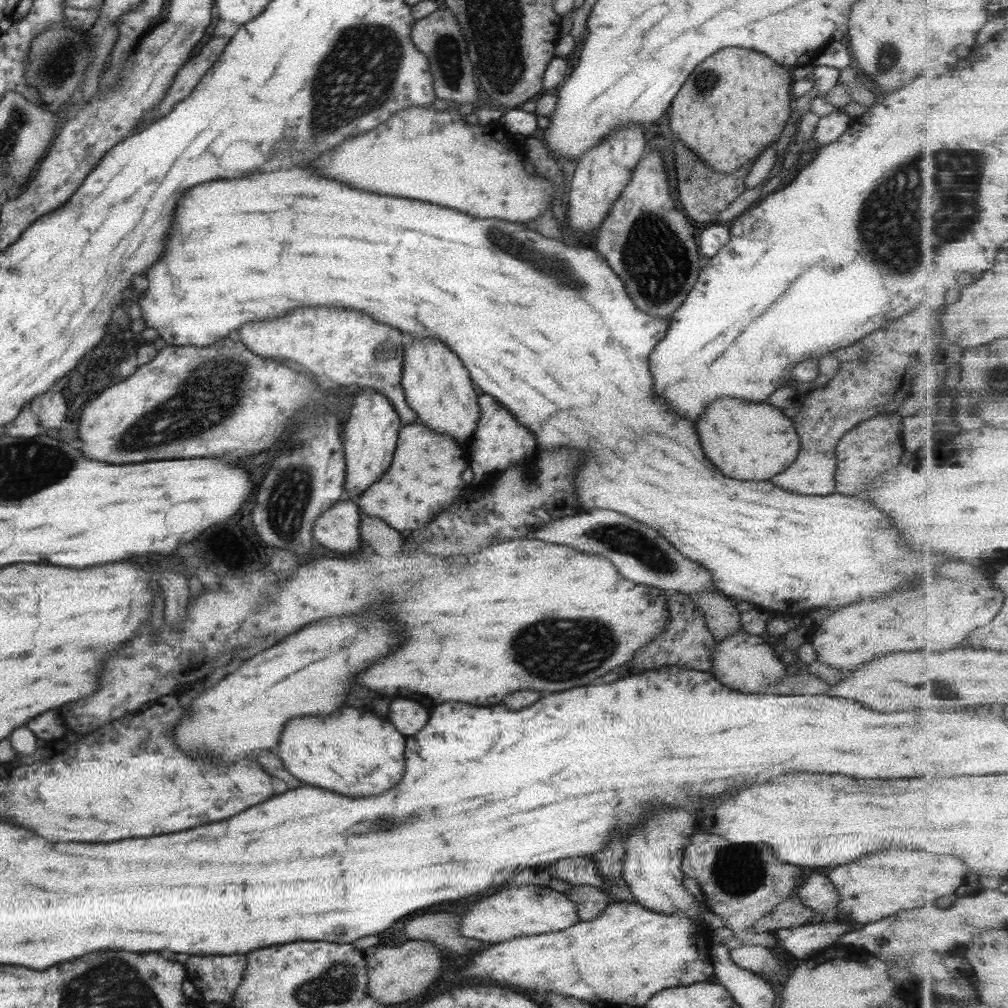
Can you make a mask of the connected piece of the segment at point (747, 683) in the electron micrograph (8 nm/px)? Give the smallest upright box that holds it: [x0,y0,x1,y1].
[708,631,787,694]

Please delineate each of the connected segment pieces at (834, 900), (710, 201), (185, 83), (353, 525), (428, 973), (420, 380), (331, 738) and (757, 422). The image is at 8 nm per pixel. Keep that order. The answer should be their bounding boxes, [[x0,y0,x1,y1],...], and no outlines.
[[795,873,839,923],[673,139,749,224],[149,35,230,119],[312,499,359,554],[363,941,441,1007],[400,339,479,450],[277,708,405,798],[697,398,800,481]]

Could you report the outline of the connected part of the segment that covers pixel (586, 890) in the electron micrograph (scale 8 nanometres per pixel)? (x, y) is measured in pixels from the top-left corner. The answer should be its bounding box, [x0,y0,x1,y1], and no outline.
[565,884,609,921]

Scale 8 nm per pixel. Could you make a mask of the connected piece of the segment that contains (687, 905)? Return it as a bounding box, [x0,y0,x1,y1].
[621,810,703,924]

